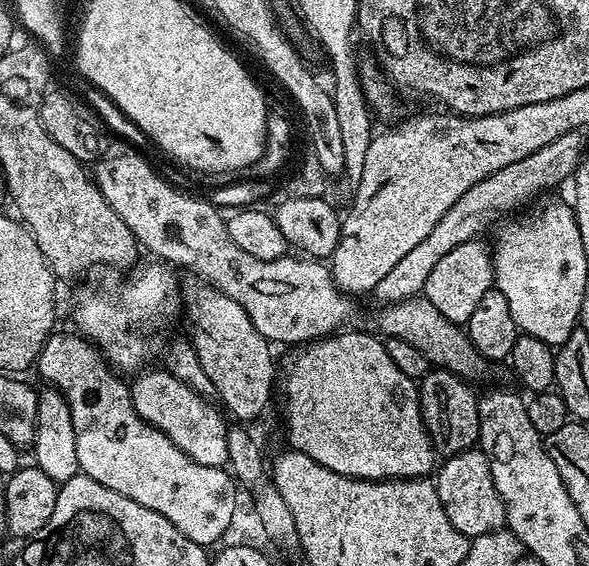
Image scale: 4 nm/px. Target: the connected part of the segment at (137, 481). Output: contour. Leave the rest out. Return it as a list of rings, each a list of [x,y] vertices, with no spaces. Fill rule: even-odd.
[[[71,333],[71,335],[58,334],[51,334],[50,338],[42,346],[42,352],[39,353],[36,360],[36,371],[42,374],[43,380],[41,382],[56,388],[68,401],[68,409],[72,409],[72,426],[76,428],[76,457],[78,458],[79,472],[92,477],[92,481],[100,481],[100,485],[108,485],[108,489],[116,489],[116,493],[124,493],[124,497],[136,501],[136,505],[144,505],[144,509],[152,509],[164,517],[168,517],[168,521],[172,521],[172,525],[176,525],[176,529],[180,529],[180,533],[184,533],[184,537],[188,537],[188,541],[196,541],[201,547],[209,548],[211,546],[210,543],[216,542],[234,523],[234,510],[238,507],[239,488],[236,486],[233,474],[226,467],[209,467],[208,465],[200,465],[196,461],[192,461],[192,457],[188,457],[170,438],[164,433],[160,433],[160,429],[149,427],[138,416],[136,409],[132,405],[132,397],[130,396],[127,380],[122,380],[125,378],[117,370],[111,368],[110,364],[106,362],[106,356],[89,339],[77,333]]]

